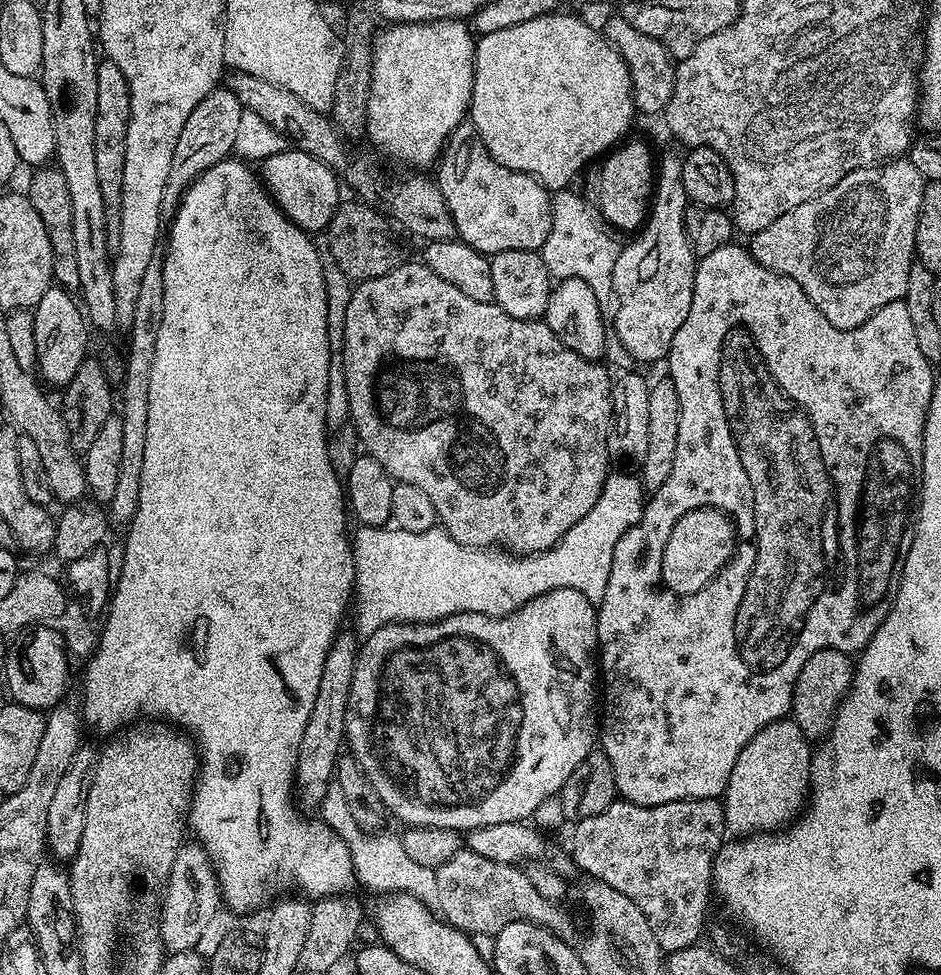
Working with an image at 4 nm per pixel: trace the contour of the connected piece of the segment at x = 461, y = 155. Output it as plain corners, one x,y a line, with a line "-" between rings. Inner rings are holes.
471,123
459,124
449,134
448,141
444,143
444,151
435,165
434,179
442,198
446,198
446,206
450,206
457,237
465,244
474,246
474,250
485,254
506,250
535,252
546,242
546,234
550,234
552,221
552,198
549,189
533,176
528,176
525,172
515,172
497,162
486,150
482,138
474,131

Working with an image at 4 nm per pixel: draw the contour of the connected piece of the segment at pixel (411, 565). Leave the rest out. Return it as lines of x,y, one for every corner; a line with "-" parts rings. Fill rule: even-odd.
616,470
608,475
602,494
590,514
582,522
574,522
570,530
552,548
545,552
517,554
499,546
490,548
471,548
462,546
450,538
443,527
415,532
402,530
395,526
379,528
357,527
351,533
352,557
354,558
354,612
356,608
356,626
354,632
363,638
374,634
387,624
428,624
432,620
441,620
459,612
477,612
487,616
509,616
535,596
546,594
550,590
569,588
578,590
591,604
599,605
606,594
606,582
610,582
610,566
614,562
614,546
618,538
642,514
646,503
646,489
639,475
628,470

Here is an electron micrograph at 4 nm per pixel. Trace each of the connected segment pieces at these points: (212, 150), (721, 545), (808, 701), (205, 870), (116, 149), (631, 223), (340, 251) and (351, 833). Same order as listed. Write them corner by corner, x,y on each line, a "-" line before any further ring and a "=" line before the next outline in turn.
217,86
213,92
206,94
194,110
190,110
190,118
186,118
186,126
182,126
182,134
178,134
178,146
174,146
174,158
170,162
170,178
166,178
166,194
162,194
162,210
165,217
175,216
184,192
199,178
203,172
210,170
220,160
229,159
233,155
238,122
244,107
234,98
229,88
=
695,508
674,522
670,538
666,538
666,550
662,550
661,581
674,595
689,596
714,580
732,562
735,553
736,525
731,516
720,508
=
818,650
818,654
810,654
810,658
806,658
806,666
802,666
792,691
790,719
800,727
802,734
810,742
823,741
831,733
836,712
848,695
855,676
856,665
853,657
842,650
=
199,842
185,843
178,858
174,858
172,873
162,892
160,934
165,949
169,953
193,951
207,934
219,908
222,908
220,882
208,852
=
101,59
98,70
98,110
94,118
94,159
98,170
98,183
102,189
102,202
106,206
108,247
115,250
120,237
120,203
122,202
122,170
126,166
126,130
130,122
130,90
126,74
118,70
113,60
=
629,139
603,157
598,207
613,229
632,234
647,221
654,195
654,156
640,140
=
351,199
339,203
333,217
330,218
326,229
328,252
332,255
333,262
352,279
352,282
382,278
382,274
390,274
390,270
405,263
404,248
396,241
396,236
392,233
393,225
383,211
377,210
367,202
=
337,780
332,781
327,788
326,797
319,806
318,814
323,823
328,824
347,842
351,860
354,862
357,881
361,885
364,884
366,887
380,892
379,894
408,892
410,895
418,897
426,905
437,905
438,882
435,869
415,862
414,858
406,853
406,848
402,846
396,834
370,833
363,830
356,822
344,790

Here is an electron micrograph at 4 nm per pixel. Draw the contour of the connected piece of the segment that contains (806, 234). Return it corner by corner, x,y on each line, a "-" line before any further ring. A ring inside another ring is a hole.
893,158
871,168
859,168
810,198
810,202
786,210
766,230
751,233
750,251
762,266
794,278
806,298
826,314
826,322
839,328
857,328
871,312
904,299
906,282
910,282
910,266
916,260
916,231
925,187
924,176
914,170
907,158

